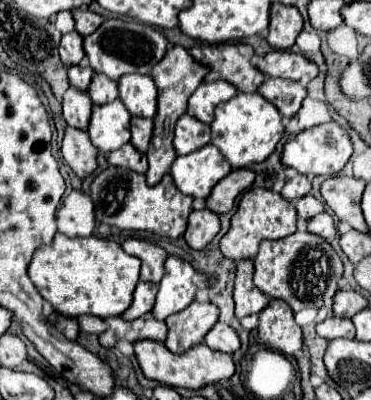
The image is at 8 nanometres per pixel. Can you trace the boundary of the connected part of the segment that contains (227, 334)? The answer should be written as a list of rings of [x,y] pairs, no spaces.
[[[217,321],[213,329],[205,335],[205,345],[211,347],[213,351],[223,351],[231,355],[241,347],[241,339],[231,325]]]

